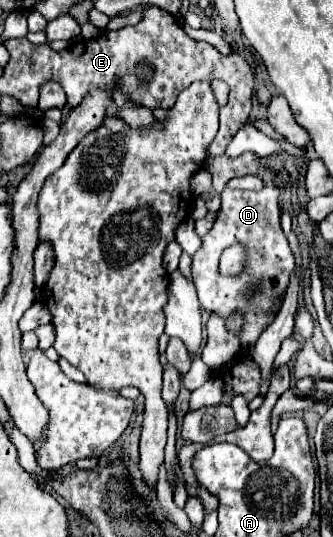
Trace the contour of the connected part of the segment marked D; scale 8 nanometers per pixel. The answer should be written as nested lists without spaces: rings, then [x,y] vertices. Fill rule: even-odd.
[[[280,179],[264,183],[262,191],[224,189],[218,219],[214,221],[212,229],[202,237],[202,249],[192,257],[192,275],[196,291],[200,295],[200,305],[208,313],[214,313],[222,319],[228,319],[228,315],[234,313],[244,317],[244,323],[238,331],[242,351],[250,351],[258,335],[276,319],[280,297],[286,293],[290,277],[296,271],[294,253],[280,227],[278,195]],[[232,243],[240,243],[246,249],[246,269],[238,275],[222,275],[218,269],[218,261],[222,251]],[[252,279],[264,283],[264,297],[254,295],[250,287]]]

